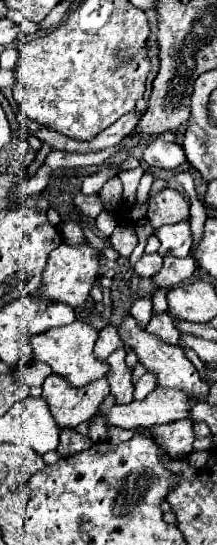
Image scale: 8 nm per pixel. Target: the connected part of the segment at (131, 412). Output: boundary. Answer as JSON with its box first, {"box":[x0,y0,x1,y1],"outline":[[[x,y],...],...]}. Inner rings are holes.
{"box":[88,387,196,443],"outline":[[[156,387],[144,401],[132,401],[128,405],[114,405],[106,413],[106,419],[94,417],[88,435],[92,437],[94,443],[98,443],[98,441],[106,439],[106,425],[116,425],[116,427],[122,427],[122,429],[134,429],[138,425],[140,427],[152,427],[152,425],[160,425],[160,423],[172,423],[172,421],[187,419],[194,401],[196,399],[190,399],[188,395],[184,395],[184,391],[164,391],[164,389]]]}

